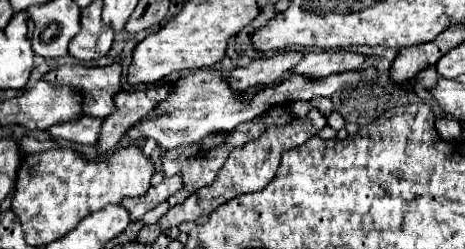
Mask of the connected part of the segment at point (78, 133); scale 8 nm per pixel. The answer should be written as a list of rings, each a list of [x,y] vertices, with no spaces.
[[[82,117],[78,121],[72,123],[58,123],[52,125],[48,129],[48,133],[56,139],[68,139],[68,141],[76,141],[82,145],[96,145],[98,135],[100,135],[100,127],[102,127],[102,119],[90,119],[90,117]]]

